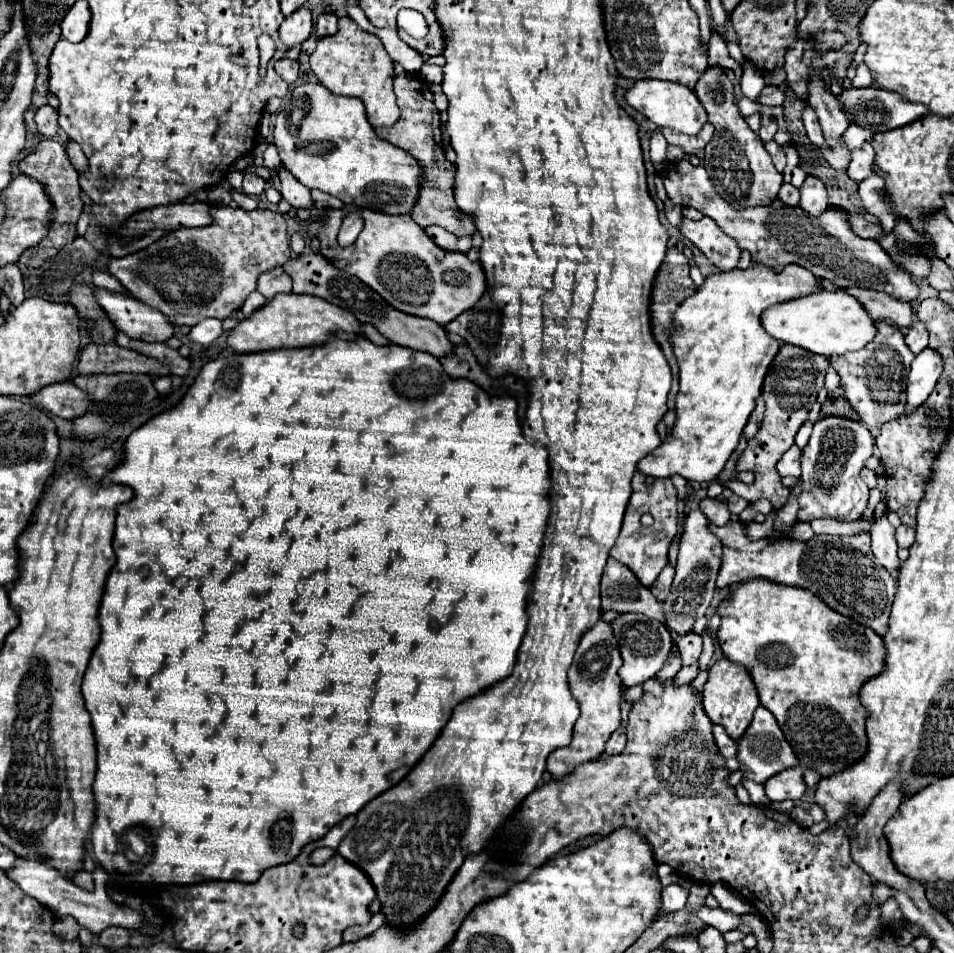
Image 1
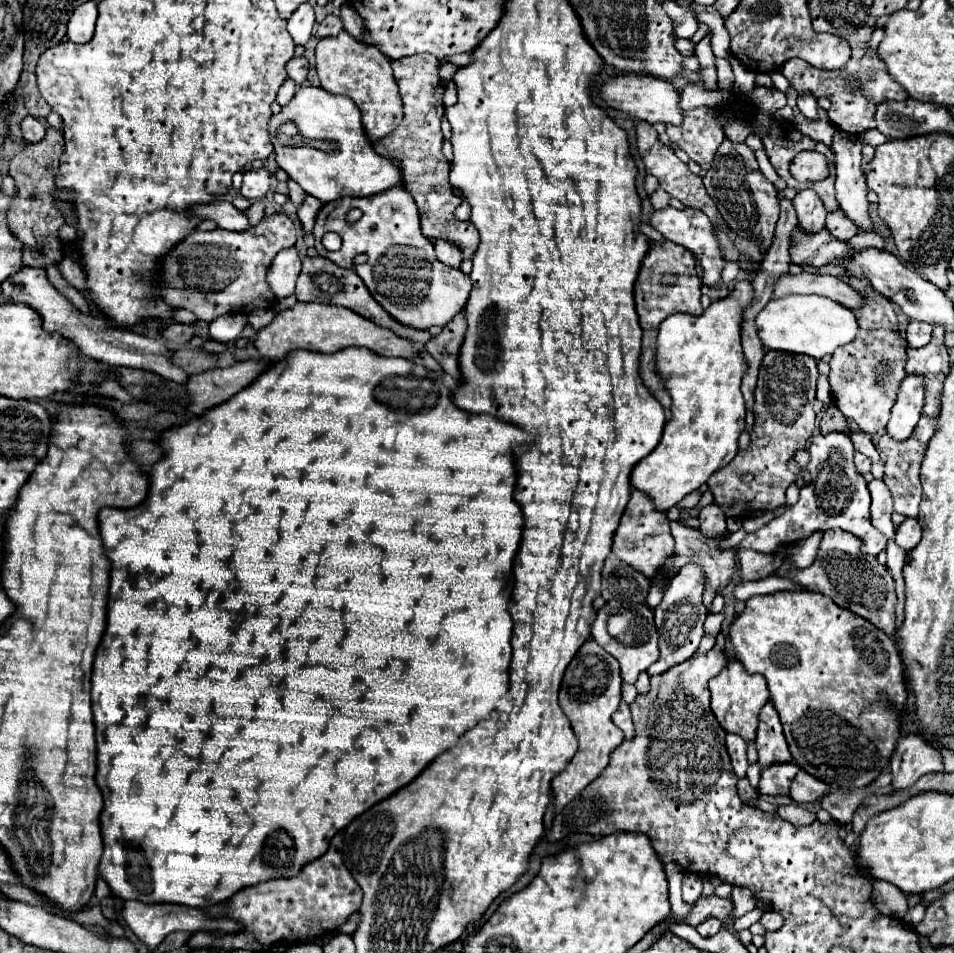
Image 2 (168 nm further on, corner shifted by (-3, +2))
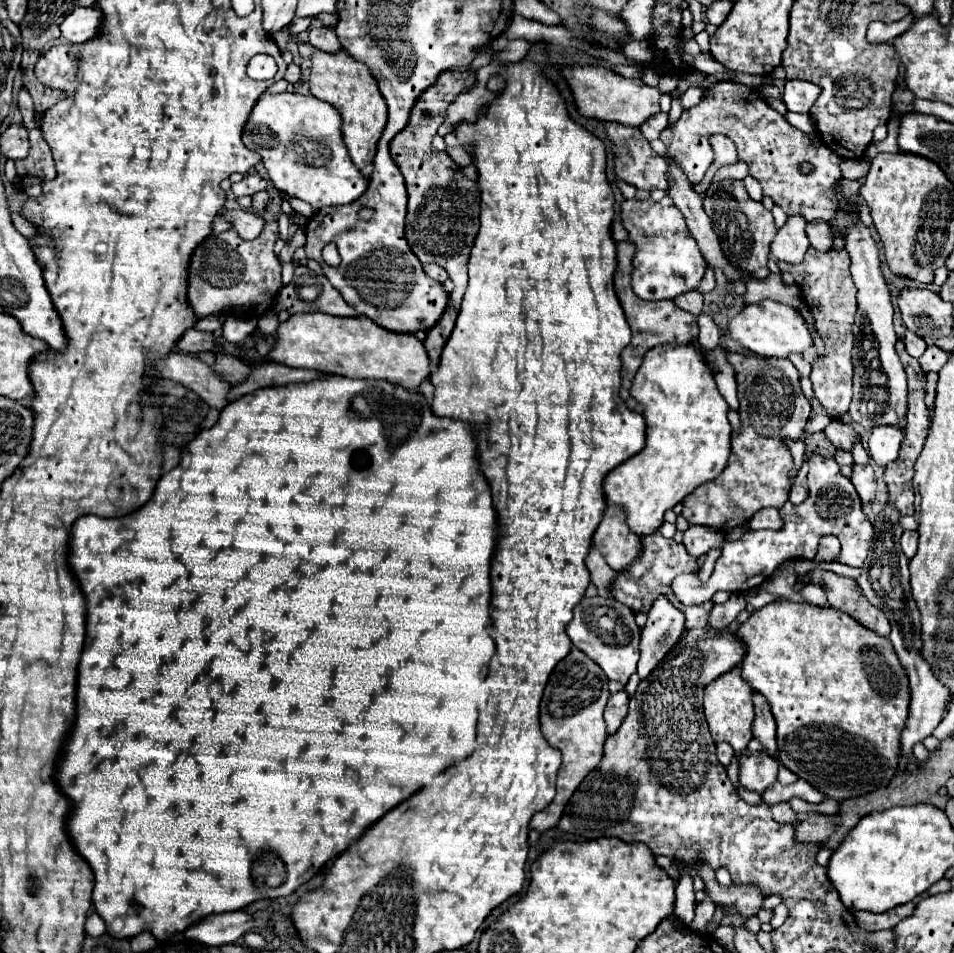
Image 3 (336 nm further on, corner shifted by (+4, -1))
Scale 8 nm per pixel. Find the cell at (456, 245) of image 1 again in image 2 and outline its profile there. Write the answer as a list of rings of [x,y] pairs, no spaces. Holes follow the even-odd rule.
[[[436,240],[434,248],[436,248],[436,256],[440,262],[444,262],[446,266],[454,266],[454,268],[460,266],[462,252],[458,252],[456,244],[450,244],[450,240]]]

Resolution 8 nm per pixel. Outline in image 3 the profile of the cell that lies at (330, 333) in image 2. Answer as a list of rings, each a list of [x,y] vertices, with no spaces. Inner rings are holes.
[[[301,313],[281,323],[275,349],[269,353],[269,357],[289,367],[317,369],[327,375],[343,375],[351,379],[383,379],[389,383],[399,383],[401,387],[407,387],[411,391],[415,391],[421,385],[421,381],[429,379],[429,363],[431,363],[427,349],[415,335],[399,335],[387,331],[367,317],[331,317],[323,313],[305,313],[305,315]]]

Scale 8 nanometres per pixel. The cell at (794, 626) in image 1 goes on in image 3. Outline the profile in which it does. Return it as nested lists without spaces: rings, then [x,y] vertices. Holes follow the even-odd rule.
[[[777,599],[769,605],[765,605],[763,609],[757,609],[739,627],[737,635],[747,645],[747,655],[741,663],[741,675],[757,693],[761,693],[769,701],[771,713],[773,713],[775,723],[777,723],[779,759],[789,771],[793,771],[797,777],[805,779],[817,791],[821,791],[825,797],[831,797],[835,801],[867,795],[879,787],[885,787],[895,777],[897,767],[899,767],[899,735],[901,735],[905,721],[907,721],[907,707],[911,701],[911,691],[909,691],[907,673],[901,667],[901,663],[895,655],[895,649],[891,647],[891,641],[887,637],[879,637],[873,631],[867,631],[863,625],[859,625],[855,619],[851,619],[847,613],[837,611],[833,607],[815,607],[811,603],[793,603],[789,599]]]

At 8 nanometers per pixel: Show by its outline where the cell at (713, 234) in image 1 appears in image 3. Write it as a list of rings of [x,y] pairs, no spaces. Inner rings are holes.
[[[665,195],[661,201],[653,201],[653,199],[623,201],[621,223],[629,233],[627,241],[635,245],[631,287],[637,297],[645,301],[673,299],[685,291],[695,289],[701,283],[707,263],[695,239],[687,231],[681,211],[673,205],[669,195]]]

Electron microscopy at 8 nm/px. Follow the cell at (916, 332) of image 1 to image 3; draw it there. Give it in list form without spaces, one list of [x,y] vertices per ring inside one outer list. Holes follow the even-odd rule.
[[[907,331],[907,335],[905,335],[905,349],[907,349],[907,353],[911,355],[911,357],[921,357],[923,355],[923,351],[927,349],[927,345],[923,343],[923,339],[919,339],[919,335],[915,335],[915,333],[911,333],[911,331]]]

